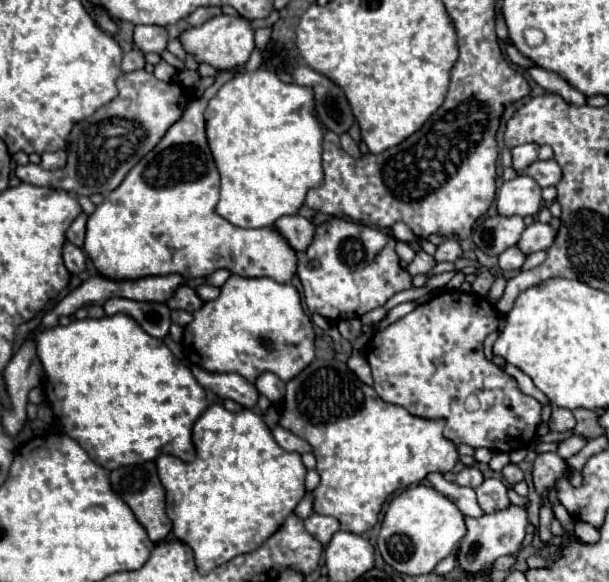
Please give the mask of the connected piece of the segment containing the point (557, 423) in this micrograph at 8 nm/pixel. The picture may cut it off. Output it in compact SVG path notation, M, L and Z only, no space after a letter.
M553 407L549 427L551 427L551 431L569 431L569 429L575 427L575 417L573 417L573 413L569 409Z

